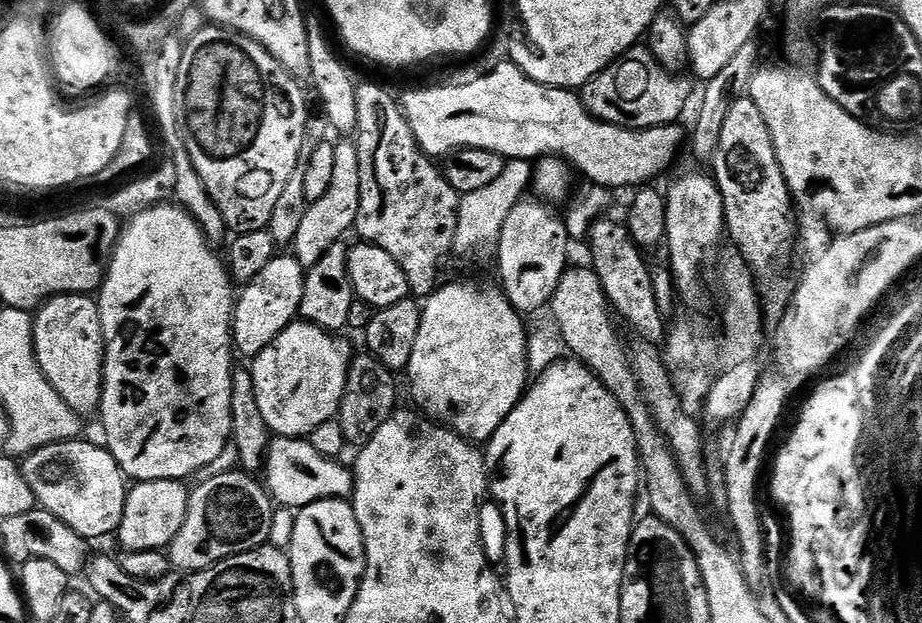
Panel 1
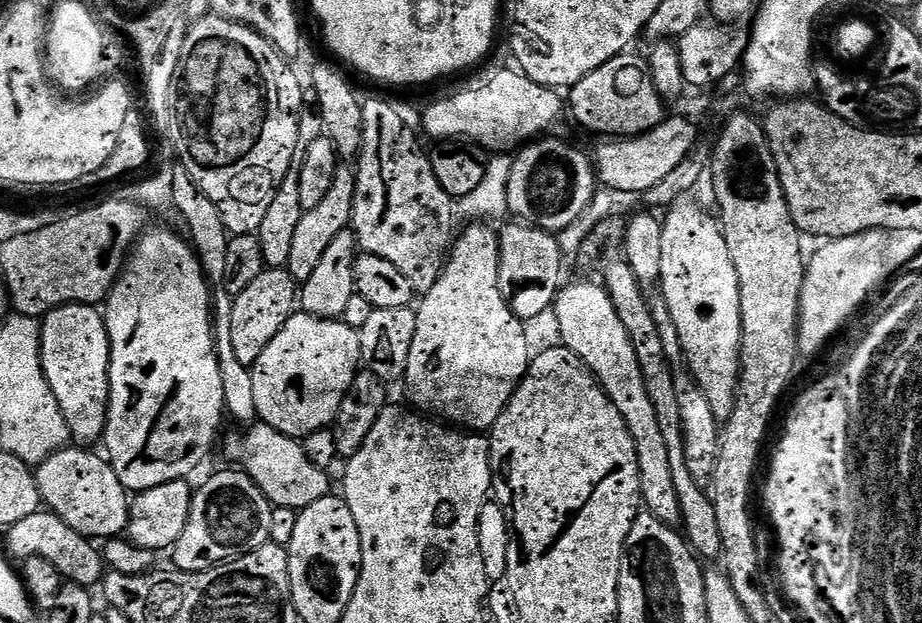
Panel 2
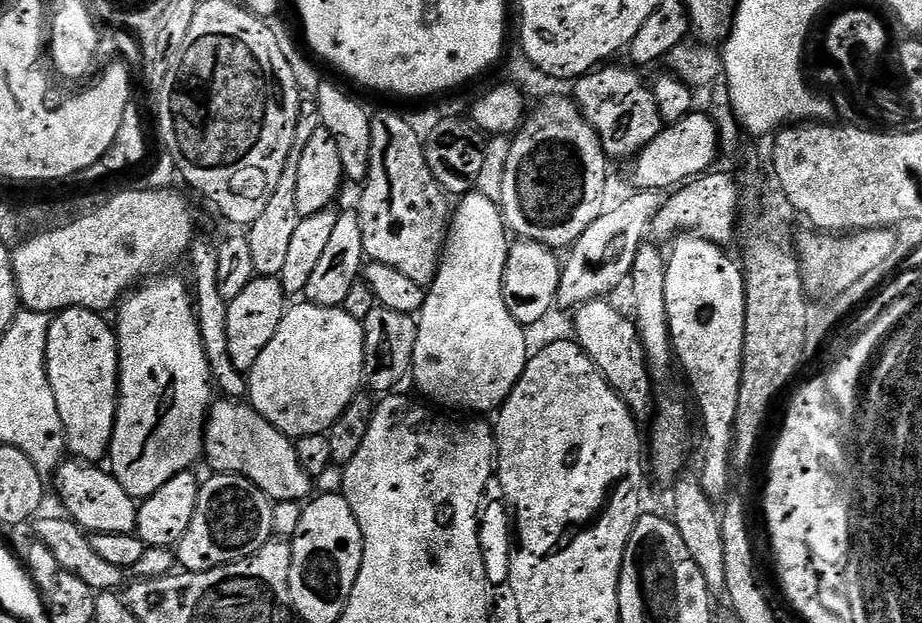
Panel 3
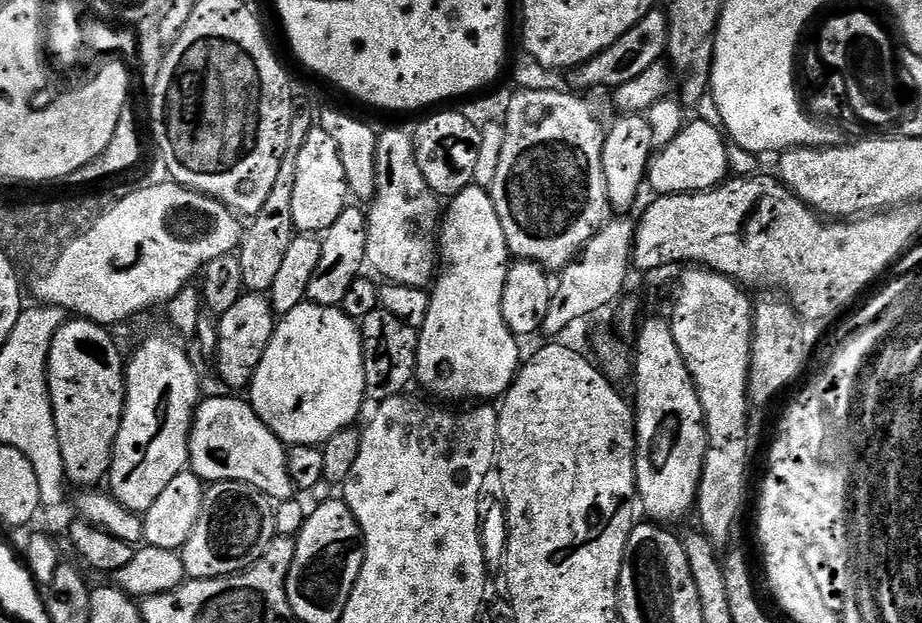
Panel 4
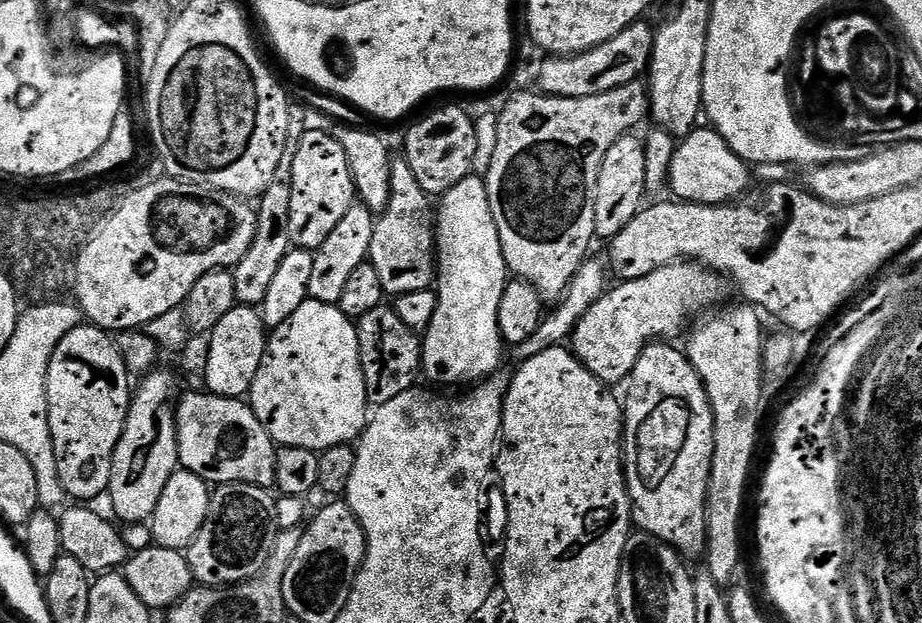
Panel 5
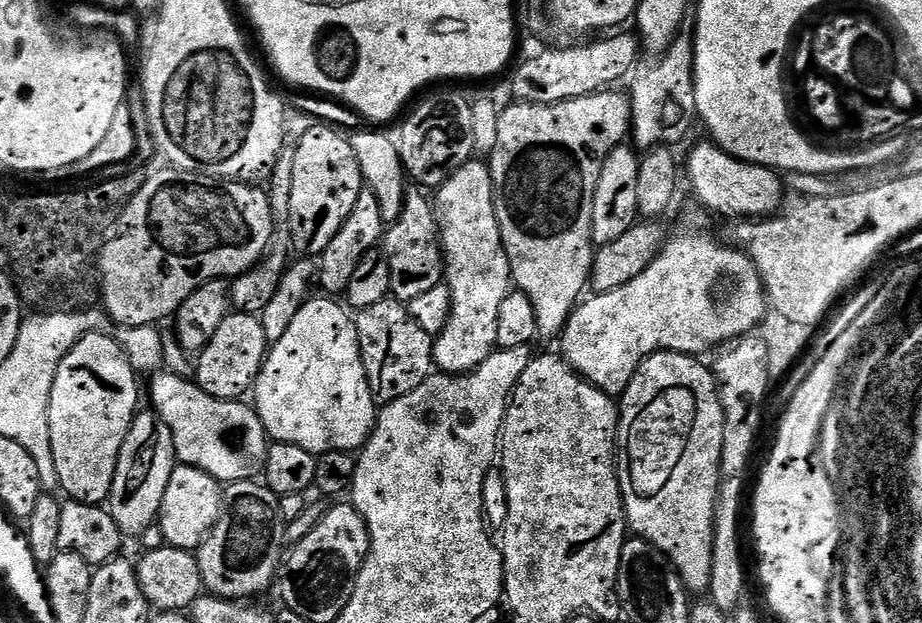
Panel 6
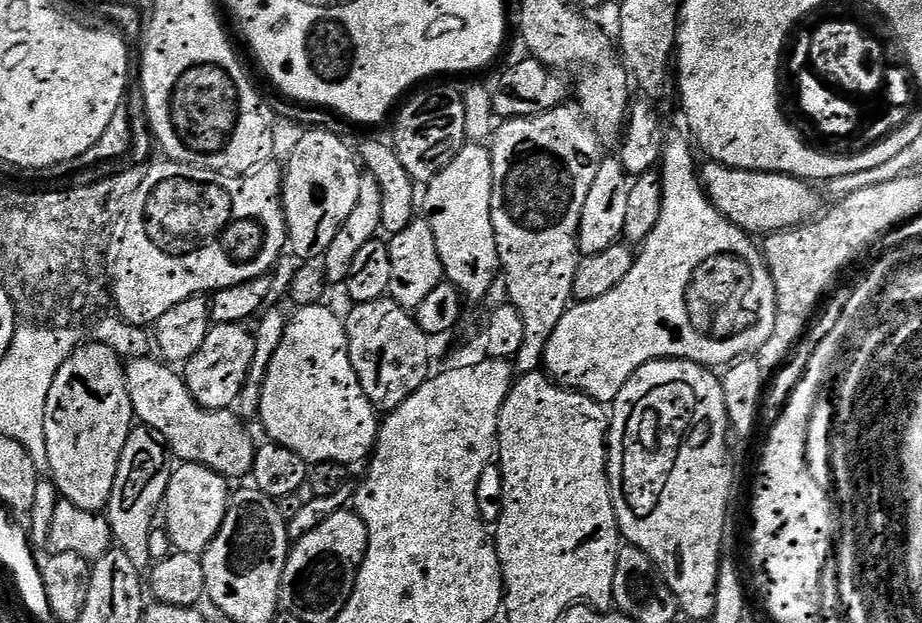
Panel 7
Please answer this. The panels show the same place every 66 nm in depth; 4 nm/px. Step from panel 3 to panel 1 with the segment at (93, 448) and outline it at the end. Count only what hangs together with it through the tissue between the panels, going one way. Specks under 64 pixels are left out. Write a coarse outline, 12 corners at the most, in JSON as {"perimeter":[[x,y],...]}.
{"perimeter":[[91,295],[33,322],[40,369],[81,418],[100,411],[104,331]]}

